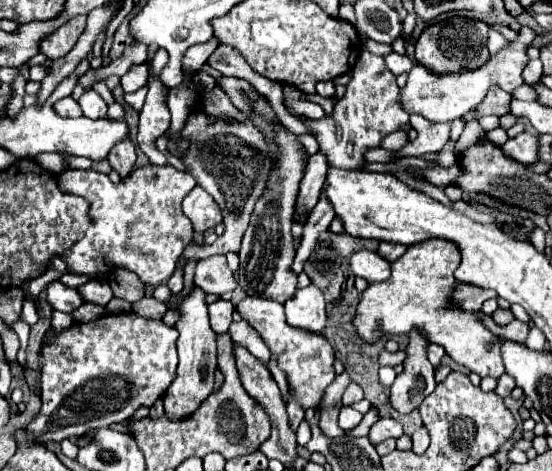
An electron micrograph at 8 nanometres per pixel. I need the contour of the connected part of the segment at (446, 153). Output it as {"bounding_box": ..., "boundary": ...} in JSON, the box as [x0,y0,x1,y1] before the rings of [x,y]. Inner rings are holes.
{"bounding_box":[436,142,456,166],"boundary":[[[448,142],[444,148],[442,148],[442,152],[440,152],[440,156],[438,156],[438,160],[436,160],[440,166],[452,166],[454,162],[456,162],[456,156],[454,156],[454,142]]]}

